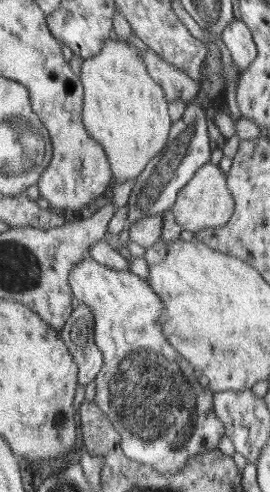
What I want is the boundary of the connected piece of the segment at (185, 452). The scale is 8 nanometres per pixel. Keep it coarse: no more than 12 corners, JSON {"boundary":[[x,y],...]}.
{"boundary":[[87,255],[71,271],[122,451],[181,472],[219,447],[214,391],[163,302]]}

